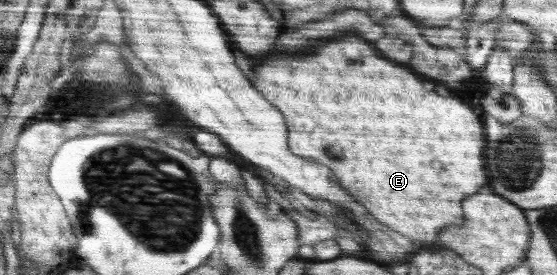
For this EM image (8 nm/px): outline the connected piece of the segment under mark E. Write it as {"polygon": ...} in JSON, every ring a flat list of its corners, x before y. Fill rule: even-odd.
{"polygon":[[356,36,316,46,308,56,272,56,252,65,252,83,284,112,284,120,292,128,292,132,287,132,287,140,292,138,288,140,292,142,292,152,328,164,340,186,378,222,428,249,442,248,437,242,442,228,464,224,462,200,476,194,488,182,484,156,480,156,486,148,484,128,466,104,426,92,424,82,416,74,380,58,374,48]]}

